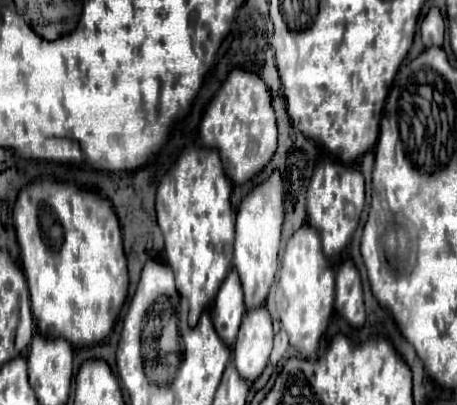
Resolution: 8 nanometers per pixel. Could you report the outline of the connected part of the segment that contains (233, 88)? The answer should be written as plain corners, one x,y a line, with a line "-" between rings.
233,68
207,106
199,136
205,146
221,152
223,168
235,184
243,184
261,172
269,164
277,146
275,110
271,104
269,86
263,82
263,78
257,72

